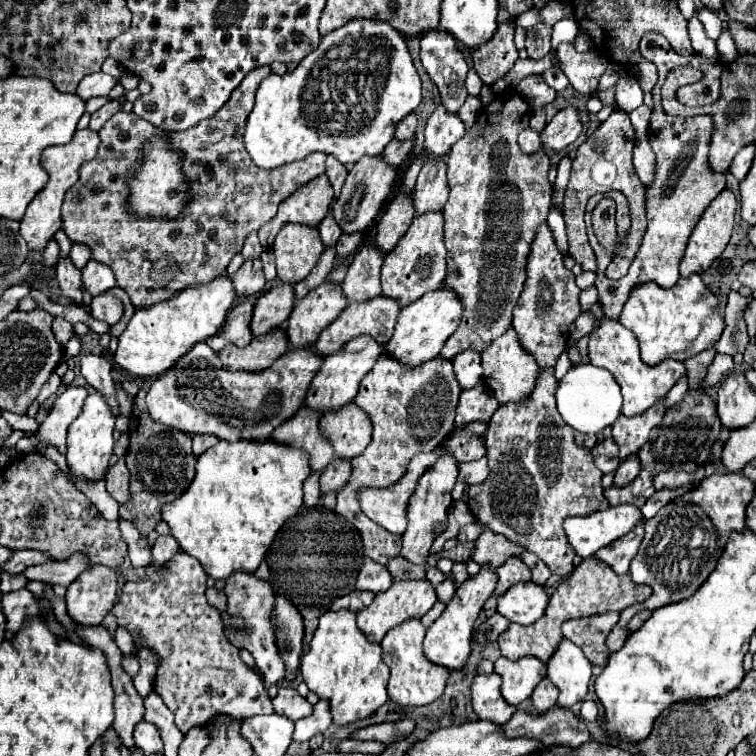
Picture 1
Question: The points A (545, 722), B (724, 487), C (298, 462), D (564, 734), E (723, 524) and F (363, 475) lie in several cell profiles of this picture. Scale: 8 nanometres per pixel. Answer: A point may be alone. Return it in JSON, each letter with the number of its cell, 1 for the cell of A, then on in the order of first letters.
{"A":1,"B":2,"C":3,"D":1,"E":2,"F":4}

